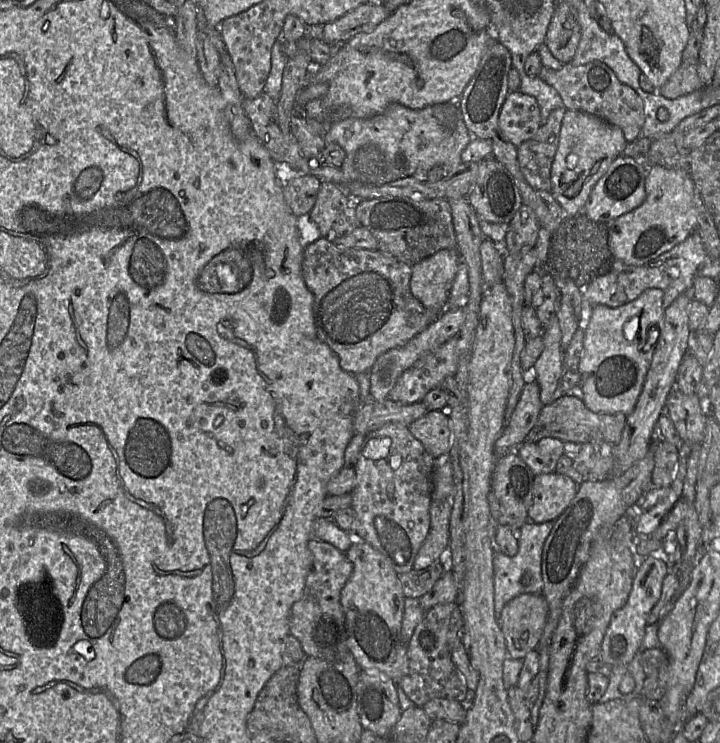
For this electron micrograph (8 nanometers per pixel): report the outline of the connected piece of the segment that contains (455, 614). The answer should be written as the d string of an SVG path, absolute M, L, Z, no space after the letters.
M451 602L426 611L423 620L415 628L408 642L408 672L396 684L416 706L422 707L437 698L460 703L465 700L468 687L451 659L453 645L461 640L462 626L461 607L457 602Z

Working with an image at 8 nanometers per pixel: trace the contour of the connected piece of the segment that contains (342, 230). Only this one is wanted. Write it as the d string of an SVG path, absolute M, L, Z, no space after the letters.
M322 181L317 201L309 214L323 238L332 241L361 226L356 209L348 206L349 199L348 192L331 182Z

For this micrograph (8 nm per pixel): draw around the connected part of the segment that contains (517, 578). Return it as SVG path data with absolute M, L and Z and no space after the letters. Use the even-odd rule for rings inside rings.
M531 519L516 530L518 541L518 552L515 556L509 557L500 551L496 551L493 557L494 570L494 611L495 617L500 624L500 615L504 606L513 598L521 594L543 594L544 581L542 578L542 552L545 540L549 536L554 521L534 523ZM528 573L531 577L530 584L523 586L522 576Z

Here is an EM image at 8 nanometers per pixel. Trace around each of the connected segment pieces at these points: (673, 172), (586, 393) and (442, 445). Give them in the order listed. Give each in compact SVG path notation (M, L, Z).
M651 165L645 180L643 203L608 223L608 242L615 260L632 266L643 265L693 233L698 225L694 190L695 184L687 168Z
M650 288L619 307L597 304L584 314L584 346L579 363L581 381L575 394L579 394L591 411L620 412L628 416L634 410L662 334L665 311L662 303L663 291Z
M429 411L411 423L408 429L434 458L449 452L451 430L447 412Z

